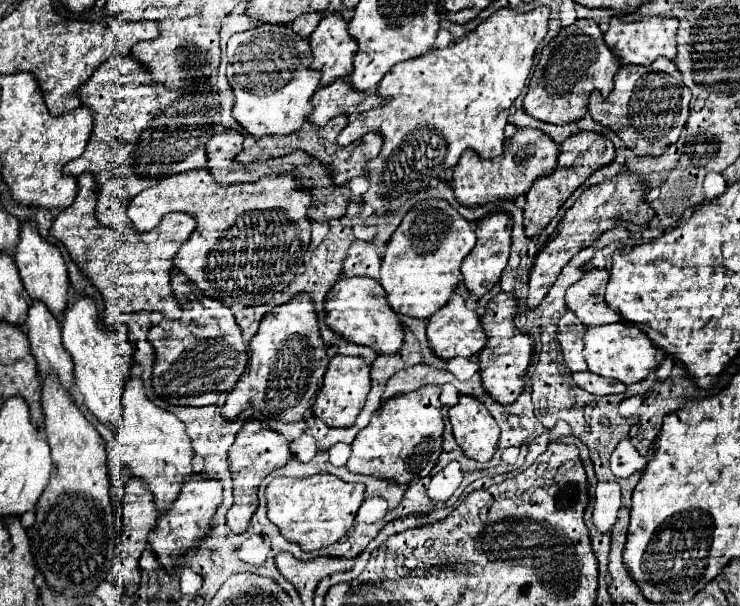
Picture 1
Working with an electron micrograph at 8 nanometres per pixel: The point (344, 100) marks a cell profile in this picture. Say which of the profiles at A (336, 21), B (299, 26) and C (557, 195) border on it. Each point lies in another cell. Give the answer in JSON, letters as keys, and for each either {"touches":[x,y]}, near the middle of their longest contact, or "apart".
{"A":{"touches":[333,82]},"B":"apart","C":"apart"}

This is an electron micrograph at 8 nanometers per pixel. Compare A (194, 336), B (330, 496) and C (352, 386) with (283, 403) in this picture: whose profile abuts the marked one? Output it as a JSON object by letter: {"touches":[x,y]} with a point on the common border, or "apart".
{"A":{"touches":[243,372]},"B":"apart","C":{"touches":[322,384]}}

